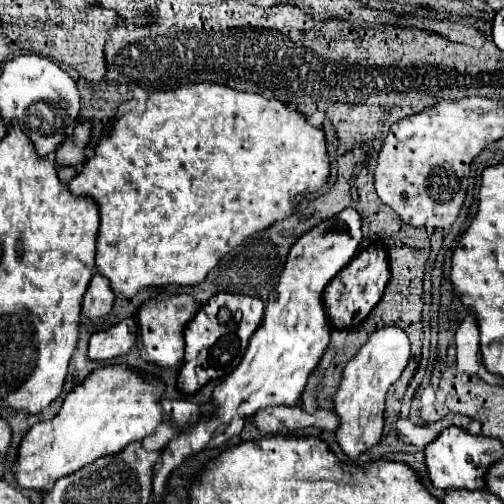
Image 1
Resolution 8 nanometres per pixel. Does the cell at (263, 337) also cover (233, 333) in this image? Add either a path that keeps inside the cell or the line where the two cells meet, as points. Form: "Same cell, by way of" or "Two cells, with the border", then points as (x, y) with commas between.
Two cells, with the border (225, 378), (234, 372), (242, 361), (252, 334), (260, 327), (263, 313), (265, 312), (265, 303)

